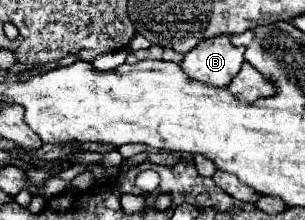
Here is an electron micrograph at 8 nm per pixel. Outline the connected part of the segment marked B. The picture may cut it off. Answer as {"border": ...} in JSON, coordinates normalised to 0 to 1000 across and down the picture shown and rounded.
{"border":[[[744,155],[652,191],[607,245],[593,309],[633,364],[692,391],[751,391],[797,291],[797,209],[764,209]]]}

